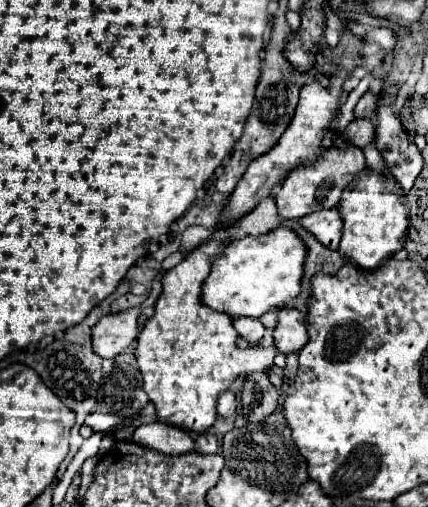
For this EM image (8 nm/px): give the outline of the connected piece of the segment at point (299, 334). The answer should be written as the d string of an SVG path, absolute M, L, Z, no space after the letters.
M280 308L276 310L278 324L274 328L274 346L282 354L298 352L306 340L306 324L304 324L304 314L294 310L294 308Z

